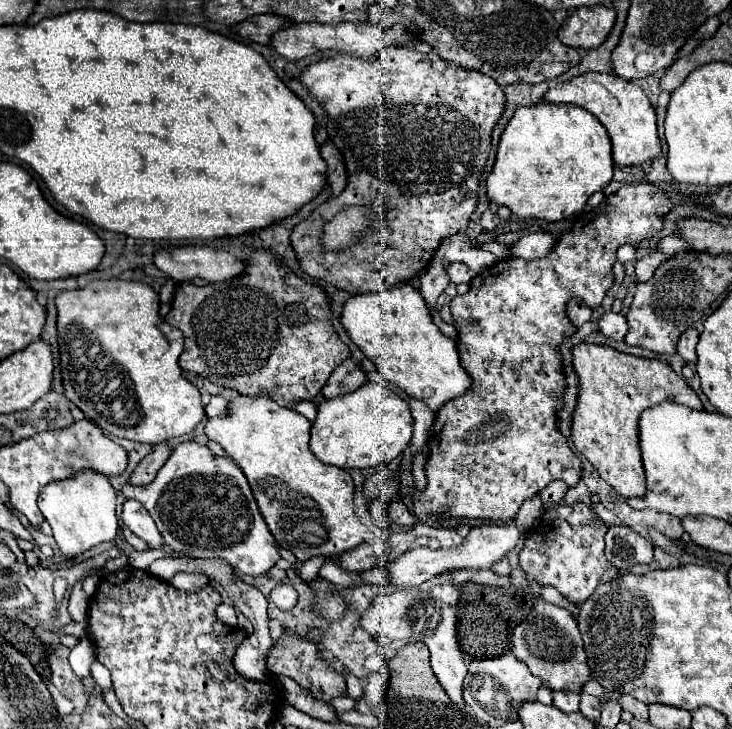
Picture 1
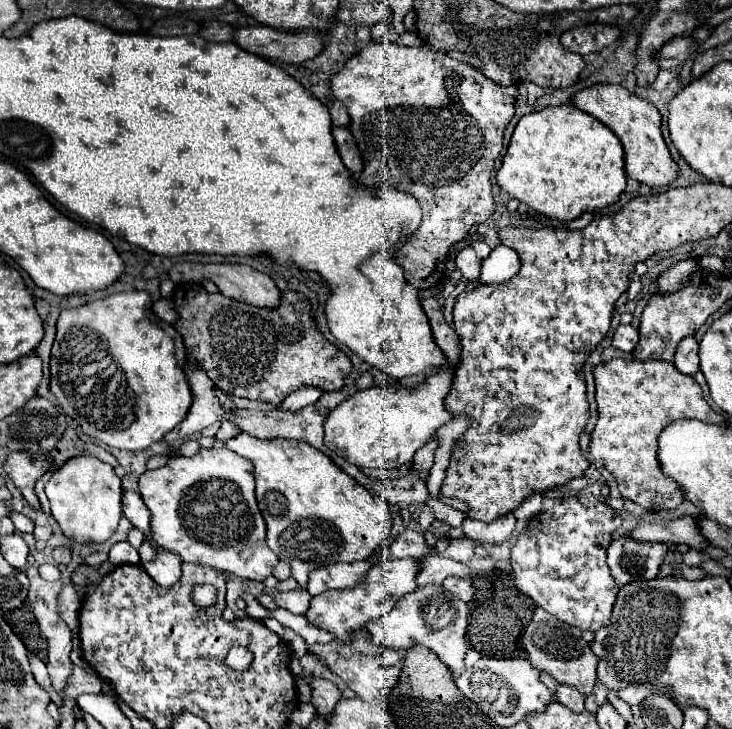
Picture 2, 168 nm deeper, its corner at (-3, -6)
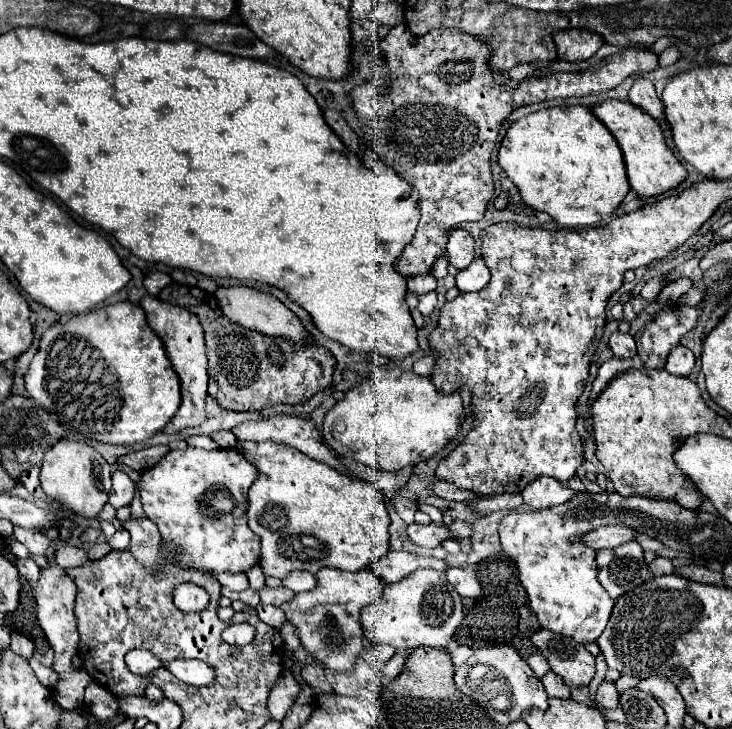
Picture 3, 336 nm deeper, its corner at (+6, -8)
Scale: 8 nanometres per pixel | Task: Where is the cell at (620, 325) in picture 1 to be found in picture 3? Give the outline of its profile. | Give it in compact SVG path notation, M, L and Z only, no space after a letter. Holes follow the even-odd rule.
M613 332L611 338L609 338L609 348L613 350L615 356L619 358L631 358L635 356L637 352L637 346L635 346L635 340L631 334L623 334L623 332Z

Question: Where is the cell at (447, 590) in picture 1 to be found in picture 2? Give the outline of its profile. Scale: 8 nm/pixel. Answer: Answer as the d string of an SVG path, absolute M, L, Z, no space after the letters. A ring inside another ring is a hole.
M446 578L444 588L450 590L454 596L462 598L464 602L470 602L474 598L474 592L476 592L470 578Z

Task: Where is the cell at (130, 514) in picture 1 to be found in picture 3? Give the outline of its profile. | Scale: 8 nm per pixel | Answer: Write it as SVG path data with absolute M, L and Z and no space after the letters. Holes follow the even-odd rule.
M113 472L113 488L109 492L109 504L113 508L129 506L133 500L133 494L135 494L133 480L123 472Z

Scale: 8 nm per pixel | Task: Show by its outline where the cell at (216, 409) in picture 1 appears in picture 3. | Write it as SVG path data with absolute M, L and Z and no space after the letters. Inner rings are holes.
M221 430L211 434L211 438L215 440L219 448L234 448L237 444L237 439L231 431Z

